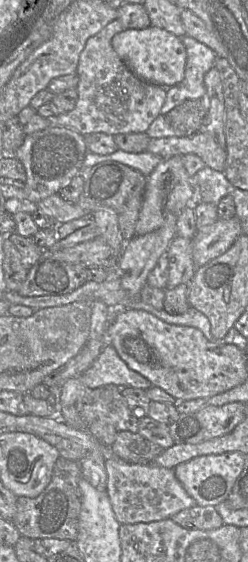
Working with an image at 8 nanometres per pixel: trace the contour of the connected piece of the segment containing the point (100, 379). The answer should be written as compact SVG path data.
M106 344L98 358L82 374L81 380L88 389L116 385L147 390L152 386L148 379L129 368L111 344Z

